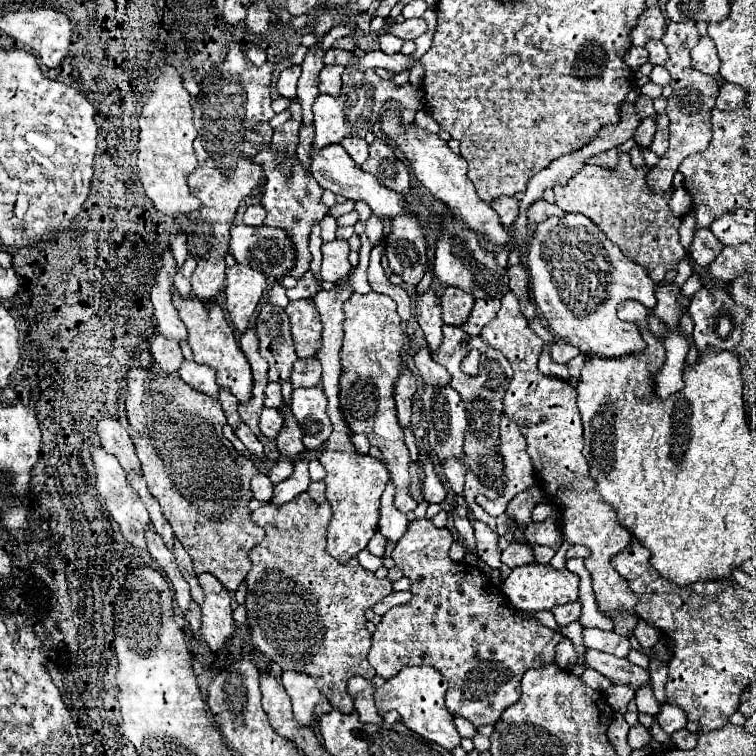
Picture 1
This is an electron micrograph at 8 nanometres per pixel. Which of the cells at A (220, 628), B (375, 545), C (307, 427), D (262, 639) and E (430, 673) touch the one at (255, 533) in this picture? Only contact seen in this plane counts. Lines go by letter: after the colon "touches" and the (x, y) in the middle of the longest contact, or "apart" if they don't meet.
A: touches (217, 580)
B: apart
C: apart
D: touches (255, 545)
E: apart

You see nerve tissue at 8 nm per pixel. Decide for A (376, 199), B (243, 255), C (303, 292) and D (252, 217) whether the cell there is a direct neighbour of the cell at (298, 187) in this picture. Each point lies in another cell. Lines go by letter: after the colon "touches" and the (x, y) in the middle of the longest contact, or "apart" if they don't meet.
A: touches (316, 180)
B: touches (292, 241)
C: touches (302, 274)
D: touches (265, 212)

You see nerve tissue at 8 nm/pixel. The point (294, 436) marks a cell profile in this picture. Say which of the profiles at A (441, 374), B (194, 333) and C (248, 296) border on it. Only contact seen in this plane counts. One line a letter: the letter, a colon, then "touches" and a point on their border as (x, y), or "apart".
A: apart
B: apart
C: apart

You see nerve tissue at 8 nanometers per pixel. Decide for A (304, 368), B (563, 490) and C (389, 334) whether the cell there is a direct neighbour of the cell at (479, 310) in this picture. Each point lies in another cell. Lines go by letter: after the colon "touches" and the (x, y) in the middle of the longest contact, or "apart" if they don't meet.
A: apart
B: touches (492, 318)
C: apart

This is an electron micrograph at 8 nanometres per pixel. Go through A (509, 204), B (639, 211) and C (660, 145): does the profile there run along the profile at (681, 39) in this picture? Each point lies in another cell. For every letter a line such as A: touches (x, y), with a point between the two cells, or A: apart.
A: apart
B: touches (649, 187)
C: touches (668, 132)

